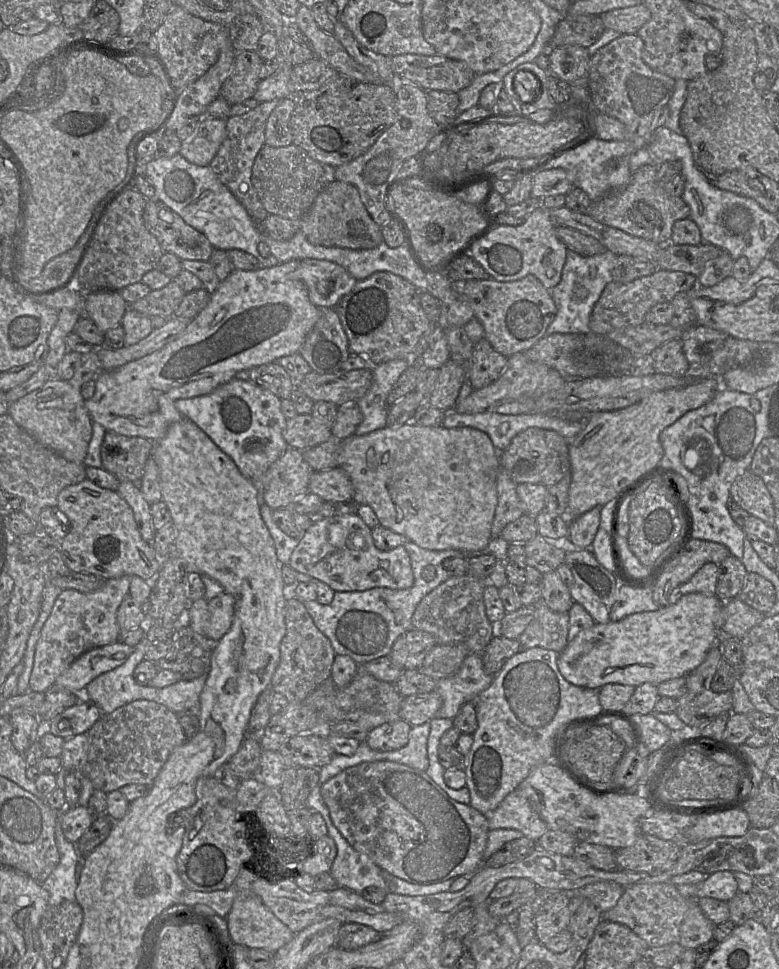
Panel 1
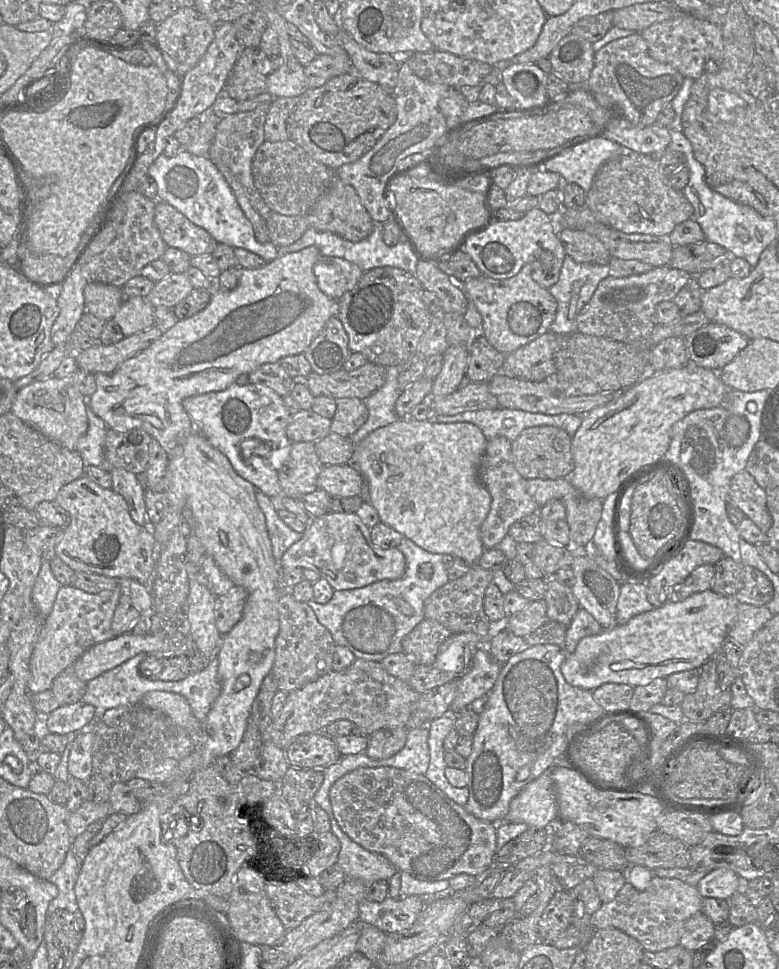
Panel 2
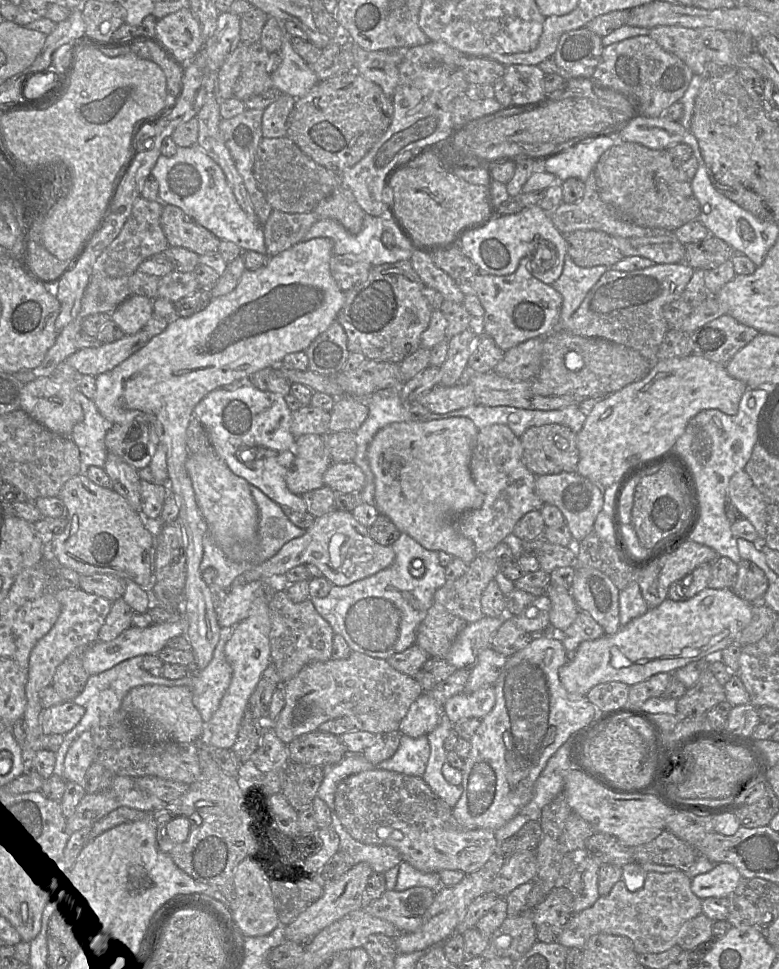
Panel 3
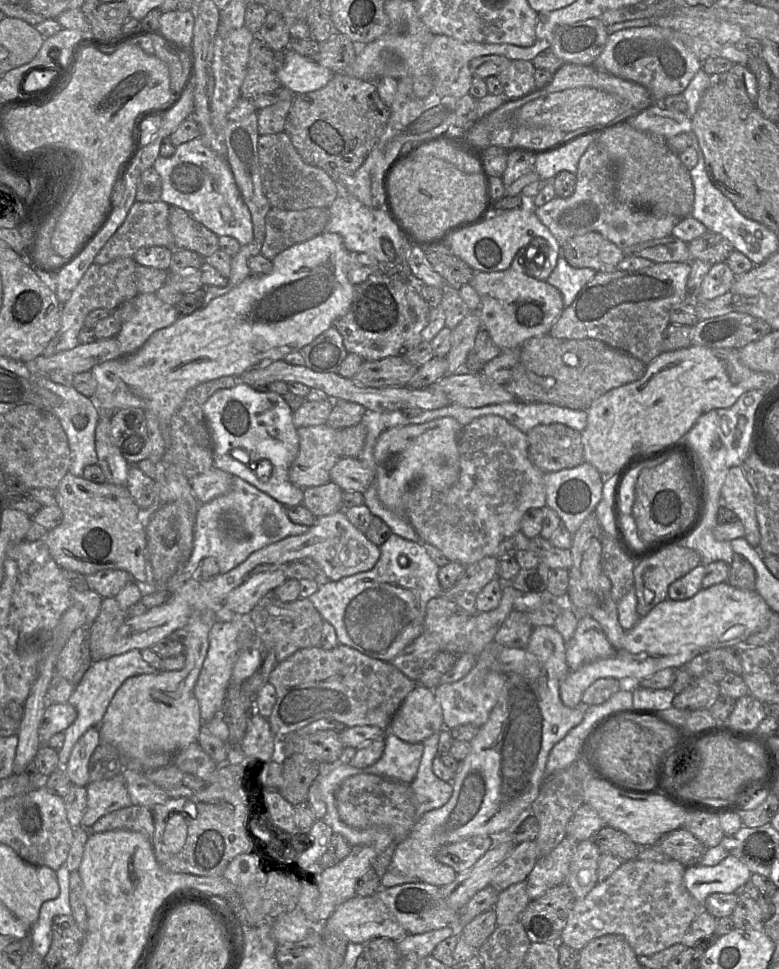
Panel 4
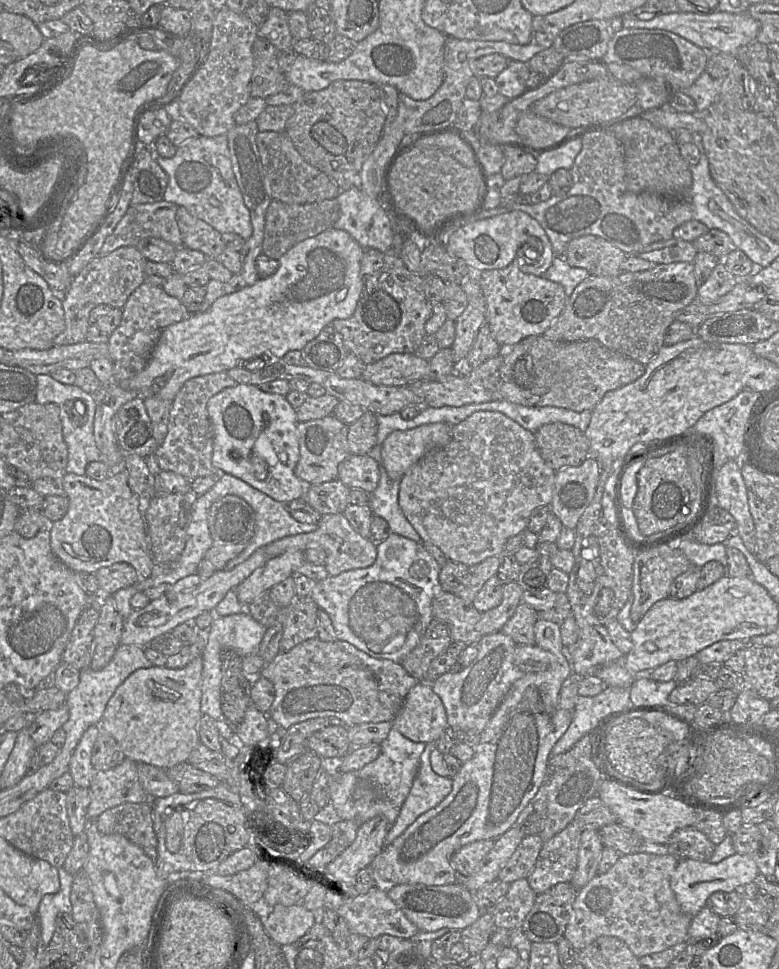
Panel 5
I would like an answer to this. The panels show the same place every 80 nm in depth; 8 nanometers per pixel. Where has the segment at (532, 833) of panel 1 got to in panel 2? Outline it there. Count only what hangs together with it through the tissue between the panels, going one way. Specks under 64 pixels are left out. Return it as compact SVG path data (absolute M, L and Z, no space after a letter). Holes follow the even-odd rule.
M552 767L546 769L511 800L508 812L501 822L524 823L528 827L543 829L558 819L551 771Z

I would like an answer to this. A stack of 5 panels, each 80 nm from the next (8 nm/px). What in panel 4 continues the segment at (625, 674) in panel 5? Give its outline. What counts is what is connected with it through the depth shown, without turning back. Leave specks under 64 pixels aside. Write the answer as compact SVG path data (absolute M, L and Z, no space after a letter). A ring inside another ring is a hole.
M590 616L579 618L574 636L566 644L566 661L570 671L582 665L616 654L602 626Z

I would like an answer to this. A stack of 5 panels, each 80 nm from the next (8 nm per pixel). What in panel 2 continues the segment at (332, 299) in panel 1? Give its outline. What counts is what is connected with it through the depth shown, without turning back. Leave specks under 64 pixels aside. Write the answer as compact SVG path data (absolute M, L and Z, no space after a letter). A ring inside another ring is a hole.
M322 256L315 263L313 272L319 289L336 300L353 289L364 273L357 265L330 256Z

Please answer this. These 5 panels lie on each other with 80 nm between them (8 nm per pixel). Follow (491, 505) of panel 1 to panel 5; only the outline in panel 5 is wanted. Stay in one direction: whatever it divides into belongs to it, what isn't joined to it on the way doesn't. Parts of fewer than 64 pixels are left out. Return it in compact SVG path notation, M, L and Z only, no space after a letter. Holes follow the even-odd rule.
M447 423L423 424L416 428L391 432L381 445L381 460L392 480L400 481L406 471L416 464L428 451L445 446L451 440L452 426Z

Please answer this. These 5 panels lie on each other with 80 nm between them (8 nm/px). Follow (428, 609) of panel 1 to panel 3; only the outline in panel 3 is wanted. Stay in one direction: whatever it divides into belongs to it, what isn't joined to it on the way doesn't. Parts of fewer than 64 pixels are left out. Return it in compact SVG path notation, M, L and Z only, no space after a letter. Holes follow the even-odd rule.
M477 555L464 575L447 581L435 592L434 604L443 606L466 624L479 621L484 616L481 610L482 592L498 571L499 566L495 561Z

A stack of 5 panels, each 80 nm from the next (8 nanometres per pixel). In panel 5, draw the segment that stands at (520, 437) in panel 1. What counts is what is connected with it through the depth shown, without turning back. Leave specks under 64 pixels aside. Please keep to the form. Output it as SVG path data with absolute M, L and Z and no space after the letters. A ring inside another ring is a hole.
M553 422L535 432L535 443L543 460L553 470L578 466L590 456L590 445L578 428Z

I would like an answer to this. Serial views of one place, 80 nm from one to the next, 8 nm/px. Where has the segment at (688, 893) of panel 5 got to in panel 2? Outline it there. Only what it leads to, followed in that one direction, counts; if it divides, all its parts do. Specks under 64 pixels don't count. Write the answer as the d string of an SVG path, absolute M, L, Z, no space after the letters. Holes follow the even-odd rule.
M717 868L706 874L697 888L703 898L728 900L737 892L739 875L728 868Z

